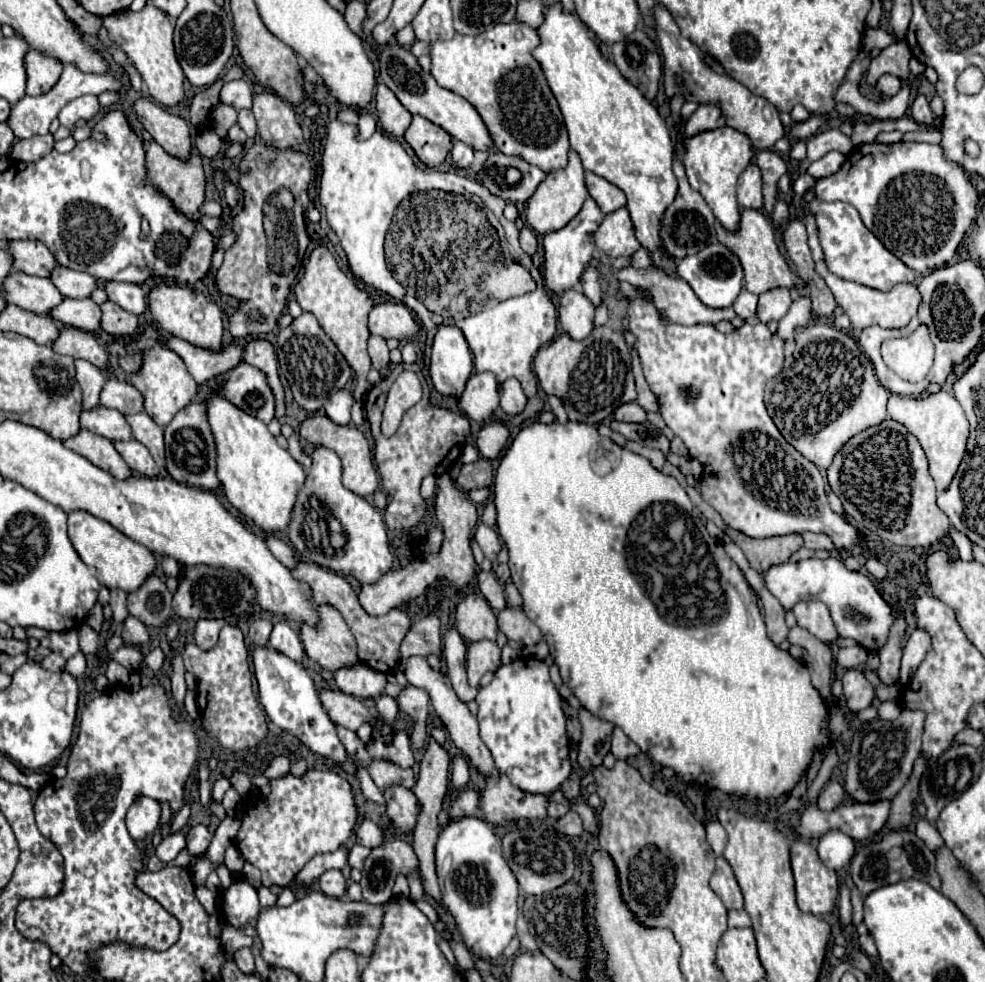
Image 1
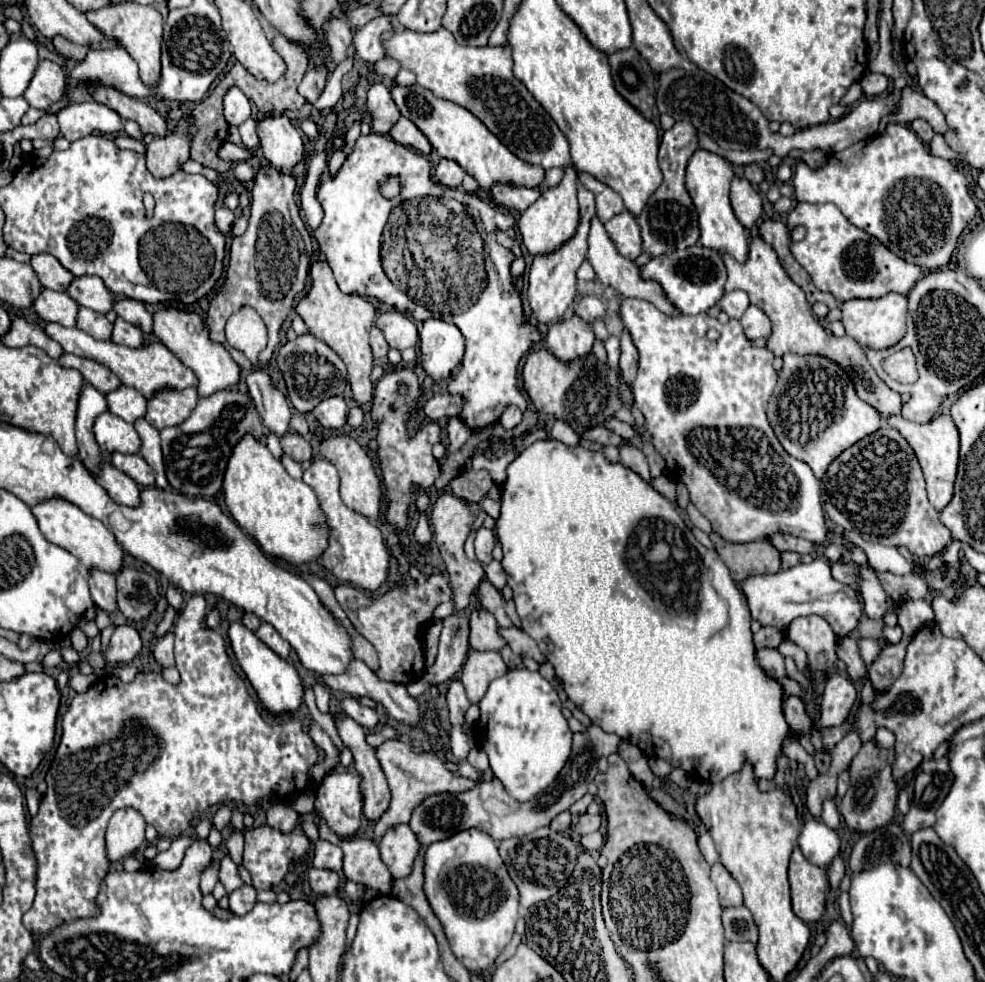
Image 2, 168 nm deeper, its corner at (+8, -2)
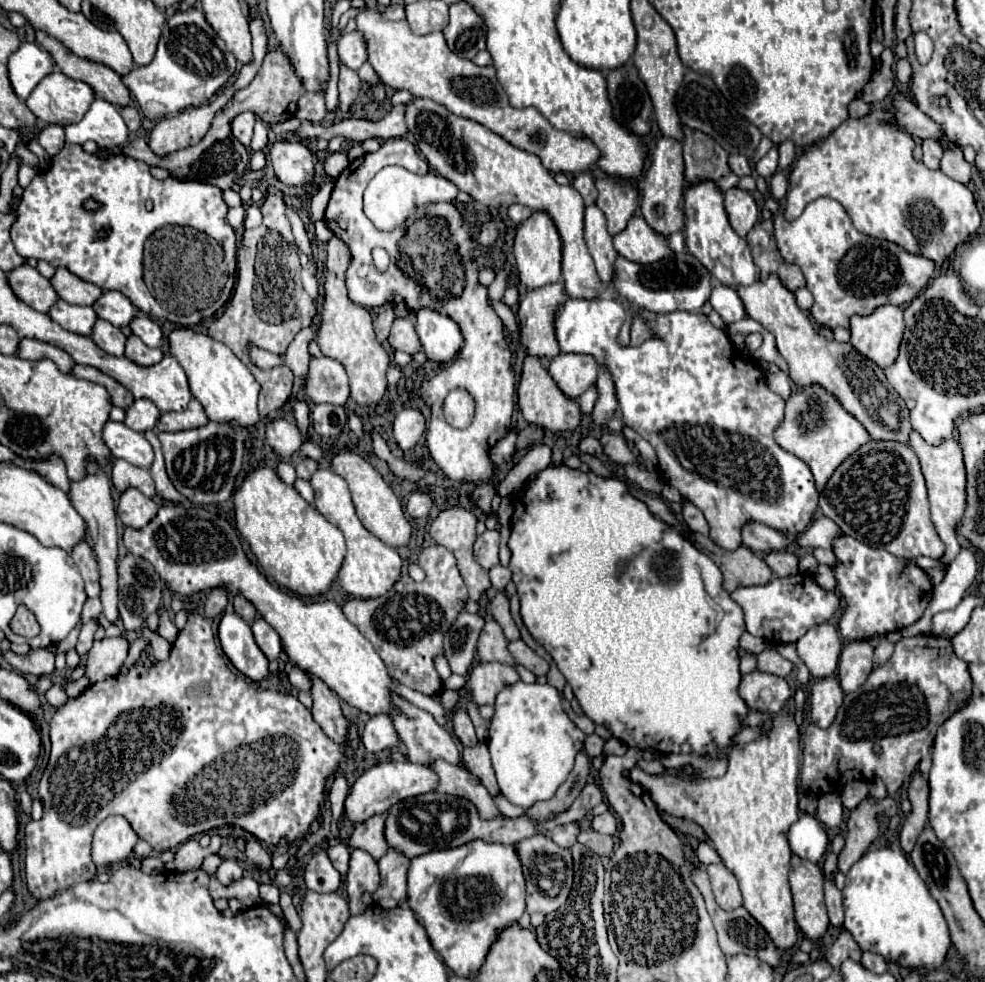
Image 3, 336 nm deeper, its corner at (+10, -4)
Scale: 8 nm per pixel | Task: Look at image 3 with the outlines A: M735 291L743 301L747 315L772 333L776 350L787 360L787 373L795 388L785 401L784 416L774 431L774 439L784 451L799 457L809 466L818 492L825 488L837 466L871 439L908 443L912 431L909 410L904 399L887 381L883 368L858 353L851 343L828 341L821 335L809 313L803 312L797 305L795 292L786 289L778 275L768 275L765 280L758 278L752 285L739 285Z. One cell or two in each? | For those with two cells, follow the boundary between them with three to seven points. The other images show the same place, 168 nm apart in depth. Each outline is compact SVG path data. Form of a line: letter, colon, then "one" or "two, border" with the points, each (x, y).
A: two, border (795, 388), (800, 385), (813, 383), (823, 385), (864, 427), (872, 438)

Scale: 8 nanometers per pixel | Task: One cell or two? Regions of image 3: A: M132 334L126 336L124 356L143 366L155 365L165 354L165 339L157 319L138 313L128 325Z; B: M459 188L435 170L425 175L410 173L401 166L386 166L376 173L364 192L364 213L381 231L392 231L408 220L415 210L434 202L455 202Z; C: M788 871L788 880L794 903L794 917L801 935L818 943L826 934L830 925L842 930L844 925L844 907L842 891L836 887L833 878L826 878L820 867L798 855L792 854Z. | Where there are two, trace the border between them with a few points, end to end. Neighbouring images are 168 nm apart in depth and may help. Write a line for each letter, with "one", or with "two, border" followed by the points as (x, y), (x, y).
A: two, border (132, 334), (136, 334), (149, 346), (162, 348)
B: one
C: two, border (826, 878), (823, 881), (823, 904), (826, 908), (830, 924)

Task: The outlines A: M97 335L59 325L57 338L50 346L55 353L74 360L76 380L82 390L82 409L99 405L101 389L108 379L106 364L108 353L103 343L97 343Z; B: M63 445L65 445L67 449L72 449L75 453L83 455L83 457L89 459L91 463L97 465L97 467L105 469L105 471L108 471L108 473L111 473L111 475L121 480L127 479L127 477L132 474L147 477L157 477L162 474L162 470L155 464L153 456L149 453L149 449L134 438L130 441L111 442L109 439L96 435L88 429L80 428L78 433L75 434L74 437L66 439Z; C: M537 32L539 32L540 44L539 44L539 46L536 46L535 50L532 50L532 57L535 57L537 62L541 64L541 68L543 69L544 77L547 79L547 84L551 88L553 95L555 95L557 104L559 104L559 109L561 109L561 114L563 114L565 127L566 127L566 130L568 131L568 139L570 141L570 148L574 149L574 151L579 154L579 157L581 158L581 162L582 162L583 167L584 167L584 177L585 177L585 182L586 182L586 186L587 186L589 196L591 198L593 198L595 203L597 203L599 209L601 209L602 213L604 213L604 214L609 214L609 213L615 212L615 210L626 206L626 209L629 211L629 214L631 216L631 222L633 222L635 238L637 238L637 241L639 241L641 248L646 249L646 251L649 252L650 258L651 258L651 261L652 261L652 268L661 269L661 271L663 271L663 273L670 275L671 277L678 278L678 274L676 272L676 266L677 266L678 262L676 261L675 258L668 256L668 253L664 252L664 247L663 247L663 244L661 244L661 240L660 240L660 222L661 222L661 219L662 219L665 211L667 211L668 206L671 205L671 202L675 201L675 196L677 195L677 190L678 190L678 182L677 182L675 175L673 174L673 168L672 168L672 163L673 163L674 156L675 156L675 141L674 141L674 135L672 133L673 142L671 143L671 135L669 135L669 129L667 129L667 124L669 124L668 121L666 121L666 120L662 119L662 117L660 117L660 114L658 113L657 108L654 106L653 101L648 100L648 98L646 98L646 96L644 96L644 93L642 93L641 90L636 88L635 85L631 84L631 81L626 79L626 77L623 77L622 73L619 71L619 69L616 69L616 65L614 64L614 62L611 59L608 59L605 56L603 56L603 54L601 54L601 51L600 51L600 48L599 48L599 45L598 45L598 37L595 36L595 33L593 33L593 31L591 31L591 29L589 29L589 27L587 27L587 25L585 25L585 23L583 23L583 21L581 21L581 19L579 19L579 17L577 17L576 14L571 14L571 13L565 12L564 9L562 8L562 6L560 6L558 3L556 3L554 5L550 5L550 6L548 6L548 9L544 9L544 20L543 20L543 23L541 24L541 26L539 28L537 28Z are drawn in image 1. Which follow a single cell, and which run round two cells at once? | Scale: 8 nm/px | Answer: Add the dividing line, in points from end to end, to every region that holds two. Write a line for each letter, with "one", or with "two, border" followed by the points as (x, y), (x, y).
A: two, border (74, 360), (76, 358), (84, 358), (105, 372)
B: two, border (113, 442), (112, 445), (132, 473)
C: two, border (584, 170), (591, 170), (618, 186), (626, 196), (626, 205)

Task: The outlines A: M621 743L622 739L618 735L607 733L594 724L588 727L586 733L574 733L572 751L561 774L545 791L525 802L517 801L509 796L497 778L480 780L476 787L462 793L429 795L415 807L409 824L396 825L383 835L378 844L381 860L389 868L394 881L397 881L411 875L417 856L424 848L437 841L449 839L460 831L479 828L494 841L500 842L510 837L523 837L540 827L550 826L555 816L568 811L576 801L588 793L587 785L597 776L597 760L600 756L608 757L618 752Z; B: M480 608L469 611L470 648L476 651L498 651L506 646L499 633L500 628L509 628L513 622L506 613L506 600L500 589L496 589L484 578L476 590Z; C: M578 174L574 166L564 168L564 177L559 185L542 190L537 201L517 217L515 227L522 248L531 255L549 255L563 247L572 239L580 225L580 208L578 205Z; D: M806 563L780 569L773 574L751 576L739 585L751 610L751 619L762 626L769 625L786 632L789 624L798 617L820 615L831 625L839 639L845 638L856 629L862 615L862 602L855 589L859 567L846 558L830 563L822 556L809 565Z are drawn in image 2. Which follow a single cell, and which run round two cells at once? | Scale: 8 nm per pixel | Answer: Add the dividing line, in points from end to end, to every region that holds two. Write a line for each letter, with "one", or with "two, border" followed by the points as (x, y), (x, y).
A: two, border (408, 824), (415, 837), (422, 849)
B: two, border (480, 607), (492, 614), (499, 628)
C: one
D: two, border (830, 563), (831, 575), (835, 579), (854, 587)

